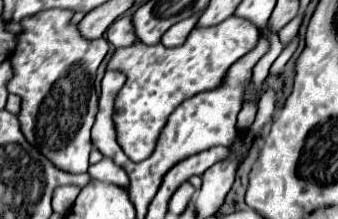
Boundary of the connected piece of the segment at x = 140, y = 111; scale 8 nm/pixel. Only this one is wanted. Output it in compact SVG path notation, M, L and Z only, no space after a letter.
M231 16L213 28L195 28L185 40L185 44L177 48L165 48L163 44L143 46L141 42L135 42L129 48L115 50L109 62L109 70L117 68L127 74L127 82L119 90L113 110L115 134L123 152L133 162L149 158L151 152L155 150L157 138L169 114L183 100L199 92L219 88L231 64L243 58L247 52L251 52L257 46L257 42L259 42L257 26L251 26L251 22L243 18Z

